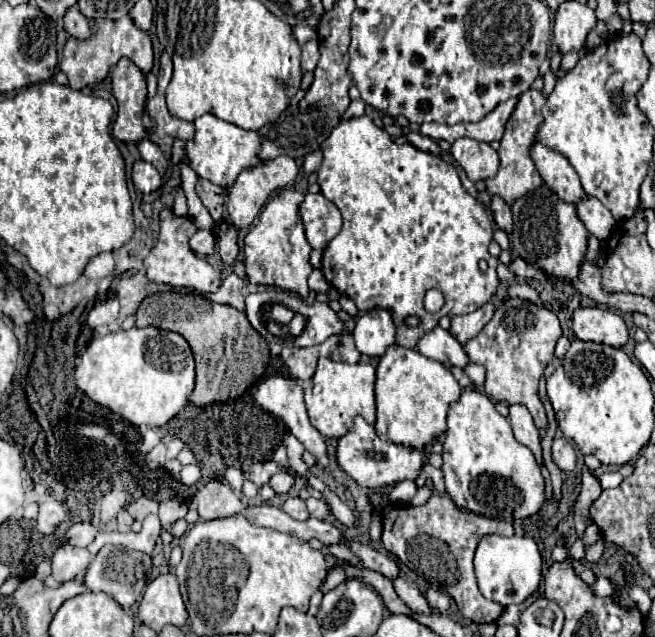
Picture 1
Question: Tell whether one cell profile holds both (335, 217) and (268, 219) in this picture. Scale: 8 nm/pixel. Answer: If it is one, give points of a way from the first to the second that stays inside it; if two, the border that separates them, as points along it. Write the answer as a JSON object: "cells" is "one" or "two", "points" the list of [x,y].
{"cells":"two","points":[[305,194],[303,203],[300,203],[299,210],[304,224],[305,236],[307,237],[307,242],[309,242],[312,249]]}

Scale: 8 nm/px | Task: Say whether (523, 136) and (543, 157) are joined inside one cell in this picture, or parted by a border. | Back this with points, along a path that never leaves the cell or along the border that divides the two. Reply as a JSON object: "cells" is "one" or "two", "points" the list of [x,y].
{"cells":"two","points":[[536,141],[533,142],[533,145],[531,146],[530,155],[533,159],[535,168],[539,171],[541,178],[544,180],[544,183]]}

